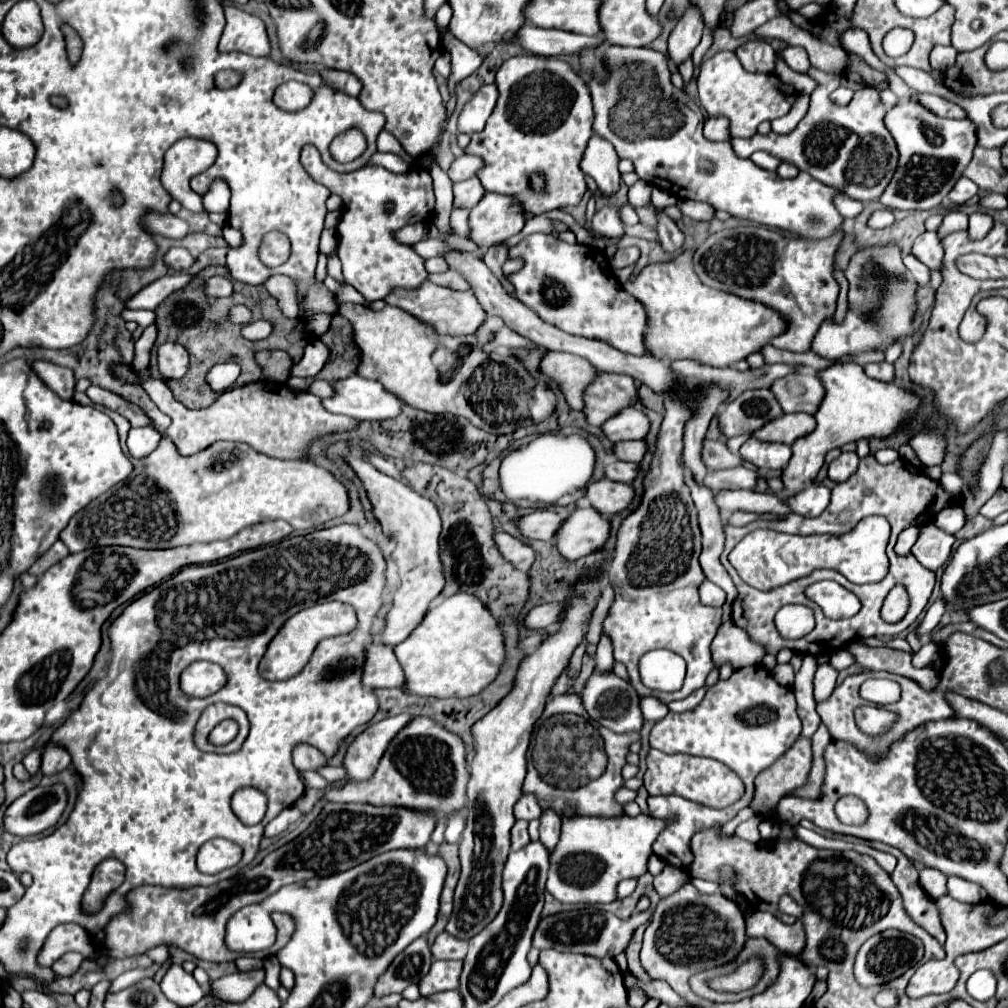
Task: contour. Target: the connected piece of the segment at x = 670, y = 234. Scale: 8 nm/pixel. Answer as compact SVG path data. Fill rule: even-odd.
M659 211L659 225L657 225L657 235L659 235L659 243L663 247L663 251L667 253L675 253L683 247L683 233L681 229L675 225L675 221L671 217L667 217L663 211Z

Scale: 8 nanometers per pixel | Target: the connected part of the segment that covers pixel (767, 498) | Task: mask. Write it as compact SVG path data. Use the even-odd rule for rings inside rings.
M719 491L715 503L721 511L753 511L753 513L777 513L789 515L791 509L783 505L773 493L755 491Z

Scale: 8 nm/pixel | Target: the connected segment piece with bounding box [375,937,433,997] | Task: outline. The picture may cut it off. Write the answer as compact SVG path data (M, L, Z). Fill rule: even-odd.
M419 937L401 955L397 955L389 969L379 977L375 995L381 997L387 993L401 993L407 985L419 983L419 979L427 975L431 961L431 945L427 943L427 937Z

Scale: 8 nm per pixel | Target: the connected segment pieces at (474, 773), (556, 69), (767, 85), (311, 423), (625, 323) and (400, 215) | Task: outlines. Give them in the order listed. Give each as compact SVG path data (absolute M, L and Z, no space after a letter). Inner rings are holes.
M599 565L595 571L581 575L569 585L567 611L559 619L557 627L547 633L541 645L525 655L517 667L517 675L511 691L491 709L483 719L479 719L471 731L475 739L475 757L471 763L471 779L467 785L467 827L461 835L459 857L461 857L461 877L455 889L455 907L447 923L447 933L459 939L471 939L503 907L503 865L509 855L509 831L515 823L513 805L521 797L521 787L527 773L527 747L531 743L531 731L543 713L547 697L557 683L559 675L567 669L569 659L577 645L585 639L591 611L601 597L601 583L607 575L607 565Z
M529 53L507 59L497 71L495 85L499 89L499 99L497 99L495 111L491 113L485 129L479 133L473 133L469 145L465 147L467 155L469 153L479 155L485 163L485 167L481 167L477 173L483 187L491 193L499 193L499 195L517 199L525 207L525 211L531 211L533 215L579 205L587 191L579 163L581 163L583 151L587 147L587 141L593 135L593 131L591 131L593 103L591 103L589 85L565 61L559 61L553 57L537 57L537 55L529 55ZM535 173L545 175L543 191L531 189L531 177Z
M721 51L711 59L703 61L697 75L697 87L699 103L701 107L705 107L707 115L729 119L731 139L753 137L761 121L773 121L777 117L783 117L797 97L797 91L791 85L785 85L777 75L745 71L733 51Z
M155 325L145 327L143 335L135 341L135 352L131 365L135 370L141 370L135 371L135 375L139 377L139 385L145 389L145 393L151 397L151 401L170 417L171 425L163 435L169 437L175 443L177 451L181 455L193 455L193 453L213 445L215 441L241 441L241 443L247 443L249 447L253 447L259 453L265 453L265 455L273 455L273 457L279 457L279 459L281 457L283 459L301 459L307 453L307 445L315 437L319 437L323 433L353 429L359 423L357 419L351 419L351 417L345 417L345 415L327 413L321 405L321 399L315 399L315 395L311 395L311 393L301 393L301 391L291 389L285 383L271 383L271 381L255 381L255 383L249 383L249 385L243 385L243 387L237 387L237 389L227 389L223 395L219 395L219 399L213 405L209 405L205 409L187 409L187 407L180 405L180 402L174 398L171 389L163 381L153 379L149 369L143 369L149 365L150 351L153 343L155 343L155 337L157 337L157 327Z
M535 233L511 247L509 257L525 259L523 269L507 275L507 279L513 283L517 299L533 309L543 321L565 333L599 339L623 353L645 355L643 305L623 291L621 283L613 275L611 261L603 255L603 251L579 243L569 245L557 235Z
M315 147L301 151L301 163L319 183L343 199L343 215L337 225L337 255L343 263L343 277L367 301L383 299L393 287L413 289L427 279L423 259L409 245L397 243L391 233L403 225L425 222L433 215L433 180L425 169L409 169L407 173L391 173L383 167L363 167L341 175L327 169ZM385 203L395 203L393 213L385 213Z

